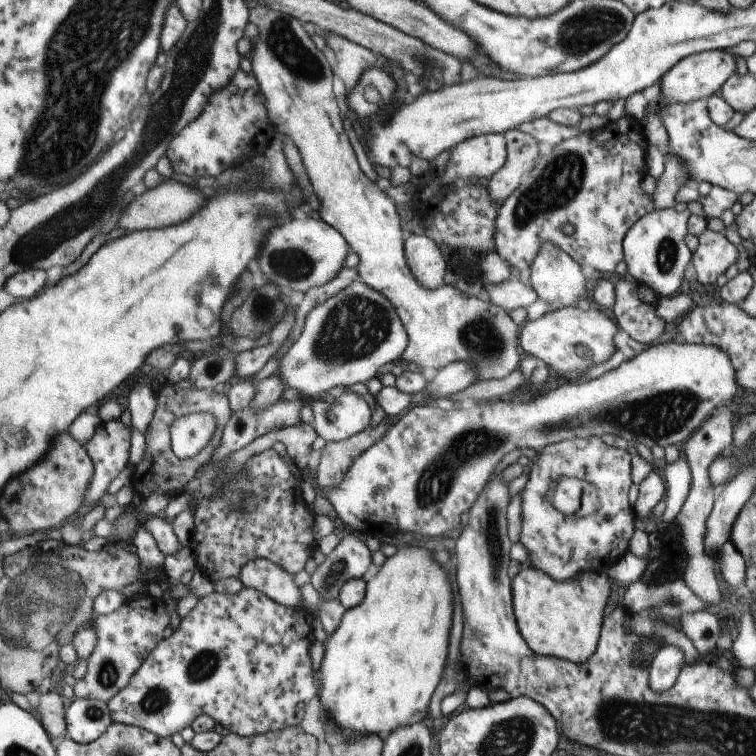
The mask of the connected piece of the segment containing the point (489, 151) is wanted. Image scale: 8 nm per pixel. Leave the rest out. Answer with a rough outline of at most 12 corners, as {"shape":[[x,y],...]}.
{"shape":[[483,134],[450,149],[440,176],[486,180],[507,160],[506,138]]}

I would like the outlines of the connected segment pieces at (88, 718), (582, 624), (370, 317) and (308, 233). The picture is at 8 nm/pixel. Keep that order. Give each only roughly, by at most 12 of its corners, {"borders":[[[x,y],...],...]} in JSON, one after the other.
{"borders":[[[103,700],[67,702],[68,738],[96,740],[113,722]],[[523,566],[514,616],[532,652],[586,662],[607,572],[566,582]],[[356,278],[313,308],[276,374],[302,399],[364,384],[406,350]],[[314,218],[268,234],[258,264],[293,295],[330,282],[348,242]]]}

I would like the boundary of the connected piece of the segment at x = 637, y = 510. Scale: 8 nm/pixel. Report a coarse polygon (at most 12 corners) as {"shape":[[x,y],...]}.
{"shape":[[657,468],[639,484],[633,504],[638,522],[652,512],[664,494]]}

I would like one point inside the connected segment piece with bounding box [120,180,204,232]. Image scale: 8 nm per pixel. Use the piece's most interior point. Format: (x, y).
(170, 202)

